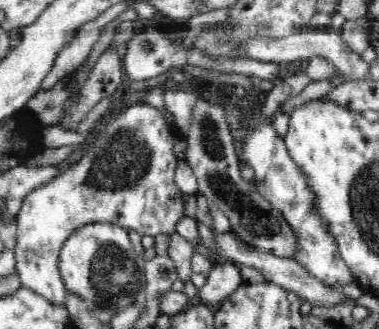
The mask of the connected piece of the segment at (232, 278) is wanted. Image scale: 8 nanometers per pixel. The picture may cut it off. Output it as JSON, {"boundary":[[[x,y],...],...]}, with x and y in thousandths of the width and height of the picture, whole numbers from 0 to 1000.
{"boundary":[[[570,796],[546,836],[544,860],[517,878],[515,921],[533,921],[541,930],[580,921],[617,891],[628,869],[644,863],[631,815],[631,805],[612,796]]]}

